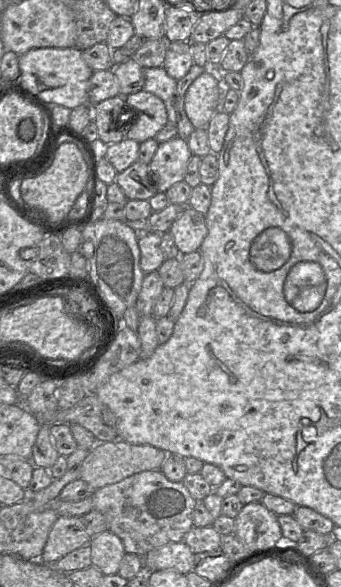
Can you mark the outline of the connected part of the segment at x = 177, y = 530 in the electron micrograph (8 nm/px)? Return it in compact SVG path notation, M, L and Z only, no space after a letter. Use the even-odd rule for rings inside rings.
M158 469L133 474L96 490L93 502L94 509L106 517L108 531L121 539L126 553L145 556L168 543L182 542L194 526L192 512L200 501L192 497L183 481L171 481Z

